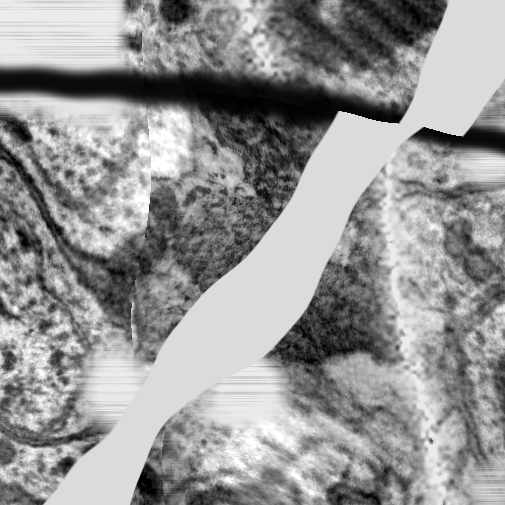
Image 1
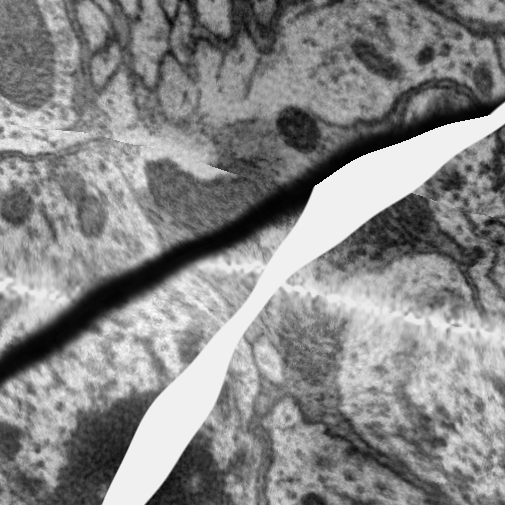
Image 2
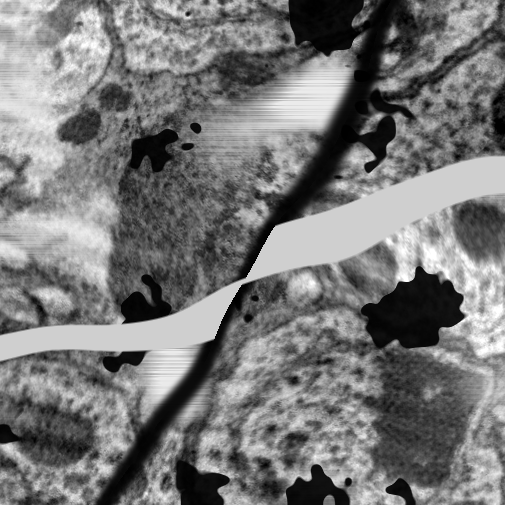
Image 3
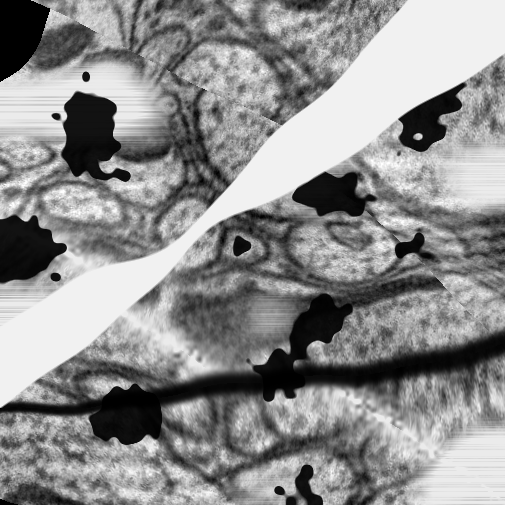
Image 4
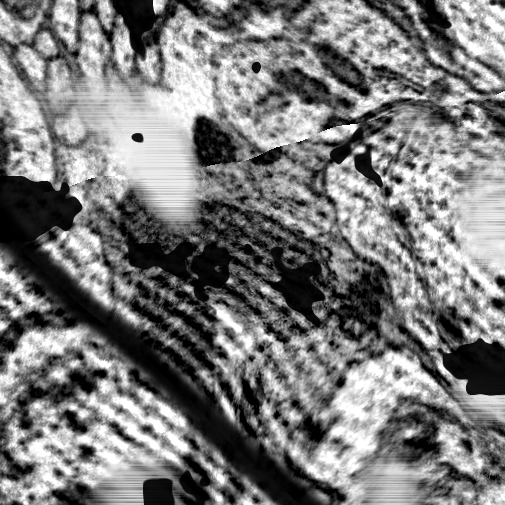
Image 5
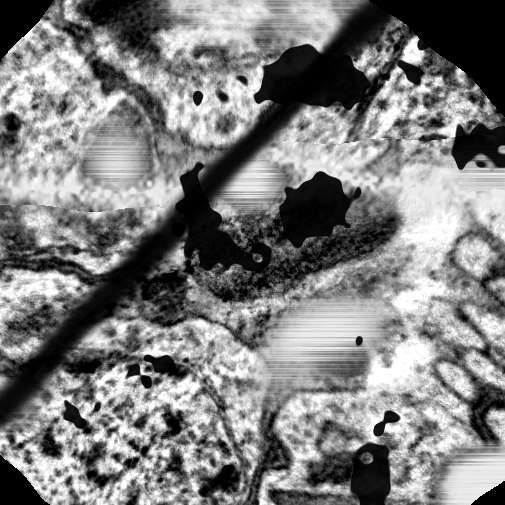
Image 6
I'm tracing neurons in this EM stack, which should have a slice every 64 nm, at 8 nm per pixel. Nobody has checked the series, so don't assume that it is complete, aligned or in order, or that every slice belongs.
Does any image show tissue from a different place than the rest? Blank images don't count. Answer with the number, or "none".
4

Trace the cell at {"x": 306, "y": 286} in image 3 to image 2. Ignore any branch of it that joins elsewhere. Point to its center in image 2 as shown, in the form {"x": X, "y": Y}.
{"x": 270, "y": 362}

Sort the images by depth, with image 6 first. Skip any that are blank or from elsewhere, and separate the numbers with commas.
6, 5, 3, 1, 2

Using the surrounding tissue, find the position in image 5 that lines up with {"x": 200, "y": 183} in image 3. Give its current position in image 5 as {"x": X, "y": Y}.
{"x": 237, "y": 270}

